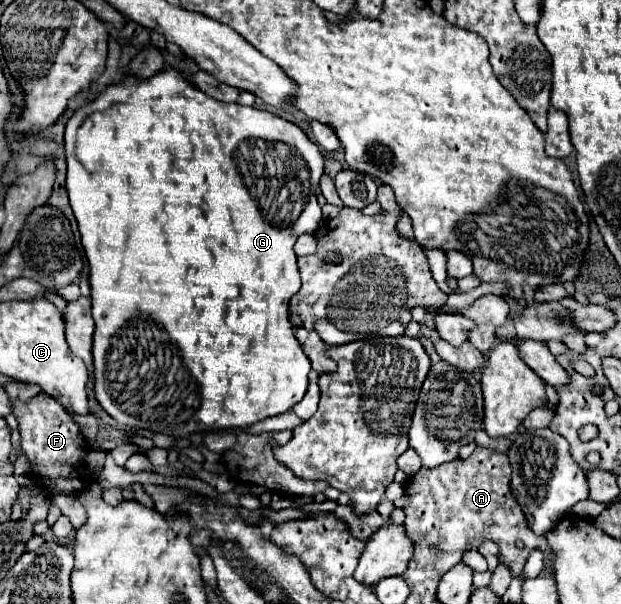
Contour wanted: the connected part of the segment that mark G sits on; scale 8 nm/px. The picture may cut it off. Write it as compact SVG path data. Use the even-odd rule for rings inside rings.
M160 71L148 81L138 81L136 77L126 77L118 85L110 85L96 101L78 109L66 125L66 159L68 159L68 197L78 221L82 235L82 247L90 267L90 297L92 297L92 317L96 321L94 331L94 397L102 409L114 417L120 425L148 429L152 433L164 433L170 437L186 437L192 433L218 431L218 429L246 429L256 421L290 411L298 401L302 401L308 387L310 361L300 349L294 337L294 327L288 319L288 301L300 291L300 275L296 269L294 243L298 235L312 233L322 221L322 209L316 203L316 187L324 173L324 155L314 141L294 123L272 115L268 111L258 111L254 107L244 107L238 103L218 103L212 97L204 97L198 89L192 89L188 81L176 71ZM244 139L274 139L294 147L306 161L310 171L308 189L300 187L298 211L292 207L292 217L284 219L284 225L276 225L282 219L266 219L258 203L250 197L246 185L242 183L232 153L236 145Z

